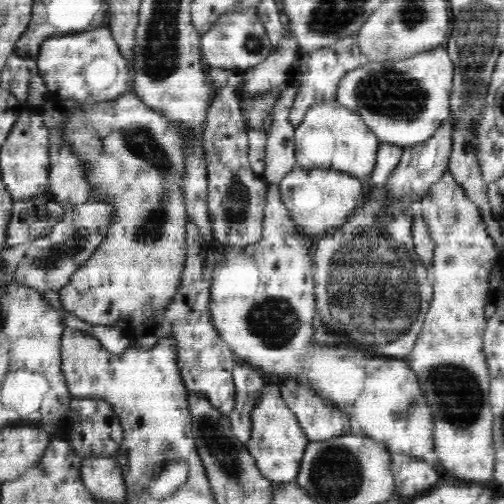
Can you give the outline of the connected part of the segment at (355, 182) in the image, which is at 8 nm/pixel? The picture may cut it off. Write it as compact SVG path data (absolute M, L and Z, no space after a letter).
M295 166L278 185L282 202L291 220L313 237L346 222L350 212L364 199L367 183L342 171Z

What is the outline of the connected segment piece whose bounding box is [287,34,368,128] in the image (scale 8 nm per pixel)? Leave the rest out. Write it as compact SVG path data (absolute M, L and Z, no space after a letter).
M347 35L338 42L327 46L315 47L312 51L300 50L296 53L292 66L288 68L287 80L289 84L295 83L299 86L298 95L294 98L294 104L290 108L290 122L296 128L302 124L306 112L312 104L322 102L335 102L337 100L338 82L348 70L368 63L368 59L362 54L357 43L357 37Z

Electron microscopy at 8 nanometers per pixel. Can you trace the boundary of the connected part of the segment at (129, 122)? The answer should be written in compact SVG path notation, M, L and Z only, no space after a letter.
M134 92L122 94L118 99L108 100L104 102L80 103L70 116L63 122L60 128L62 132L62 140L70 145L70 150L74 156L78 157L79 164L86 169L86 178L90 183L90 196L94 201L106 201L114 209L111 215L111 222L106 238L86 260L86 262L74 274L67 286L64 286L58 295L63 307L72 315L77 316L80 320L90 323L91 325L120 327L126 332L132 332L142 324L146 323L151 316L158 315L160 311L166 311L171 304L171 300L177 294L182 282L182 268L186 260L186 234L188 215L186 212L186 203L182 192L182 176L183 176L183 155L184 142L183 134L179 132L178 125L174 121L170 121L168 117L162 116L158 110L151 109L142 99Z

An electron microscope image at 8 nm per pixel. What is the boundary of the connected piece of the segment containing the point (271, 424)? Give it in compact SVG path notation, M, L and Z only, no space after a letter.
M280 385L265 386L264 393L251 413L252 434L245 442L245 448L253 455L261 474L275 485L295 480L301 468L305 448L309 444L306 432L302 430L293 410L284 402L279 387Z

